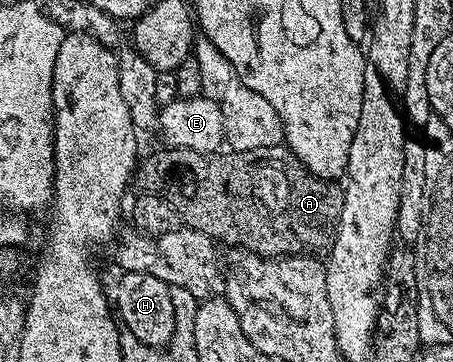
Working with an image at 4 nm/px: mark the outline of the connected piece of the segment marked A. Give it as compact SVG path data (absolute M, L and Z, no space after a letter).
M280 144L273 147L255 148L254 151L232 151L232 152L214 152L210 155L200 154L194 150L188 150L182 146L176 148L160 148L154 154L149 154L145 159L138 161L135 166L135 182L138 182L145 192L160 192L164 197L170 199L173 204L173 210L178 219L186 227L197 229L205 233L207 237L212 238L217 244L226 242L229 246L242 246L242 251L256 254L258 258L283 258L295 254L312 255L314 252L328 251L333 245L333 237L337 235L337 225L341 222L341 213L343 212L343 200L345 199L344 189L336 181L320 178L312 174L299 159L293 155L293 151L288 146Z

